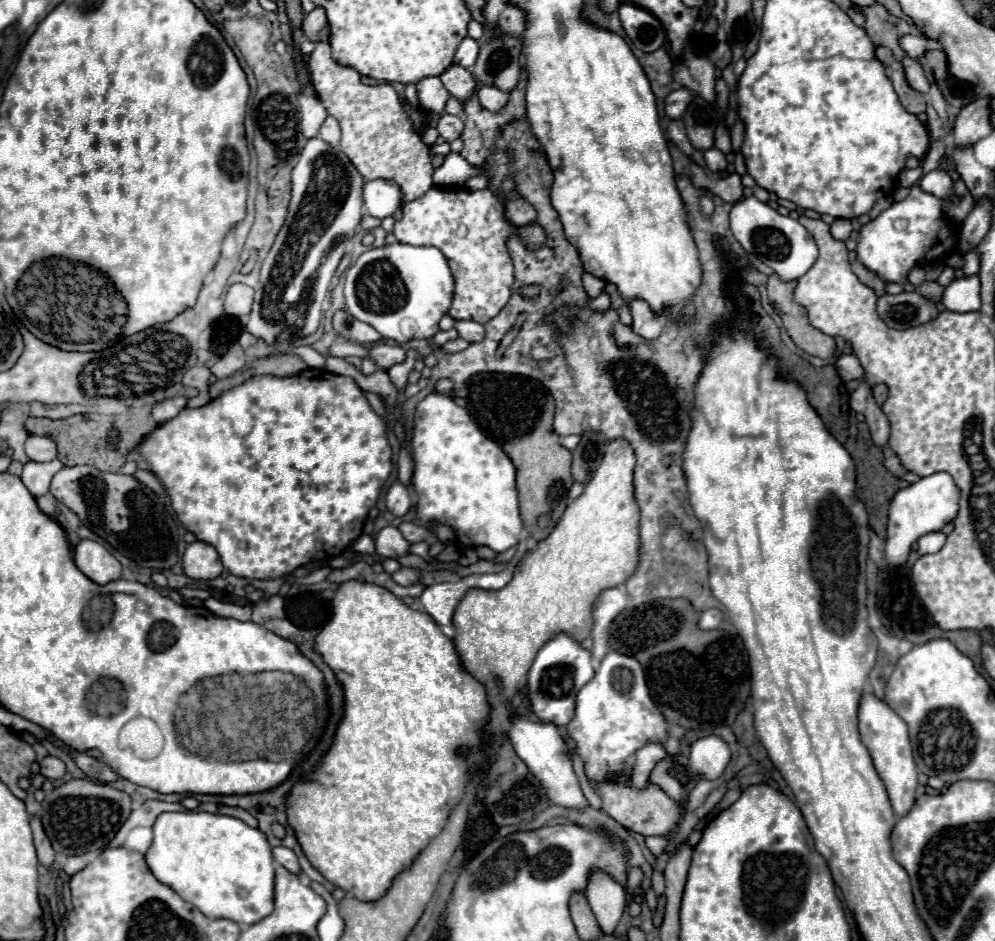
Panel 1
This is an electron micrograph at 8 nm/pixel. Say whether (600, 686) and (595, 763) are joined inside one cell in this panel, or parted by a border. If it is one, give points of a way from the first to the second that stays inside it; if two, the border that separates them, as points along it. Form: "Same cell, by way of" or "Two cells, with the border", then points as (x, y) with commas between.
Same cell, by way of (590, 749)

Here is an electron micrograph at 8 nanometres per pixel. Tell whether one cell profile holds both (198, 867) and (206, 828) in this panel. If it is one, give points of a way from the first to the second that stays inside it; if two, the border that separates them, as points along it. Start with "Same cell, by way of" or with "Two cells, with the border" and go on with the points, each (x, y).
Same cell, by way of (191, 856)

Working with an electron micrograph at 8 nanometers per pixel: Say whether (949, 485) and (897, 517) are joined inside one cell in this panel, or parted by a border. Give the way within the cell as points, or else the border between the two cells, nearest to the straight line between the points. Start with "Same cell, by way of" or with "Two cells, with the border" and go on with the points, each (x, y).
Same cell, by way of (945, 480), (904, 498)

